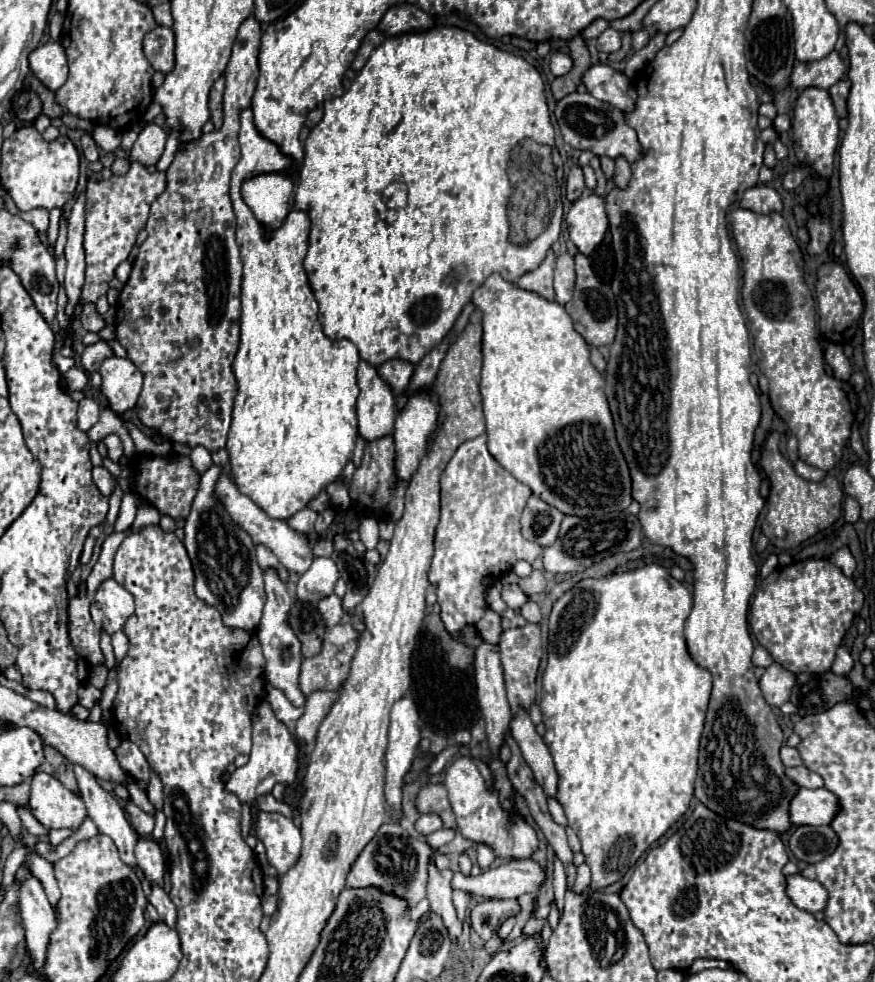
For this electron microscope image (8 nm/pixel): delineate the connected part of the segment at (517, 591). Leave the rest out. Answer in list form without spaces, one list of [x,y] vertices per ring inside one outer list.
[[[506,584],[502,590],[502,598],[512,610],[520,610],[530,600],[530,596],[520,588],[520,584]]]

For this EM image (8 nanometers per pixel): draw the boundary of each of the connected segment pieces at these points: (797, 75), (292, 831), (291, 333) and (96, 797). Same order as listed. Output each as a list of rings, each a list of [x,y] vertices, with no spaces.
[[[834,50],[830,52],[826,58],[822,60],[814,60],[814,62],[802,62],[796,64],[794,72],[792,72],[792,86],[794,88],[806,88],[806,86],[818,86],[828,90],[832,84],[836,84],[838,80],[842,80],[842,76],[846,74],[846,64],[840,58],[840,54]]]
[[[258,812],[256,836],[264,842],[268,862],[278,870],[278,874],[284,874],[294,866],[300,854],[302,836],[290,818],[276,812]]]
[[[252,108],[240,110],[240,148],[242,158],[232,172],[230,198],[238,218],[236,240],[240,244],[240,258],[244,262],[241,286],[240,348],[232,364],[238,380],[238,394],[234,400],[232,426],[228,432],[230,474],[242,494],[252,498],[270,518],[284,520],[302,510],[310,498],[332,484],[352,458],[354,442],[358,438],[356,426],[356,368],[360,362],[358,348],[350,340],[330,340],[318,322],[318,302],[314,300],[308,276],[304,272],[304,258],[308,250],[310,216],[308,212],[292,208],[276,230],[266,230],[242,200],[240,188],[246,180],[260,174],[294,174],[294,162],[278,144],[264,138],[254,126]]]
[[[74,766],[76,782],[80,796],[88,808],[88,816],[94,820],[98,830],[106,836],[110,836],[120,852],[120,858],[128,866],[136,866],[134,858],[134,846],[138,842],[138,834],[132,832],[130,822],[126,818],[126,812],[122,810],[118,798],[110,792],[106,792],[94,774],[84,770],[82,766]]]

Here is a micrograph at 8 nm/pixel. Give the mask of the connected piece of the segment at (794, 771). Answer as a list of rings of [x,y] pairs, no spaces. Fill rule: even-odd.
[[[796,766],[796,768],[786,768],[786,776],[796,782],[796,786],[802,788],[820,788],[824,782],[816,772],[810,772],[806,766]]]

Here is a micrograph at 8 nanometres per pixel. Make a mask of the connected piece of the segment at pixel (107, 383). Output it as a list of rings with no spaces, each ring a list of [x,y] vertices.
[[[106,358],[100,366],[102,394],[106,396],[110,410],[124,414],[136,406],[142,392],[142,372],[128,358]]]

